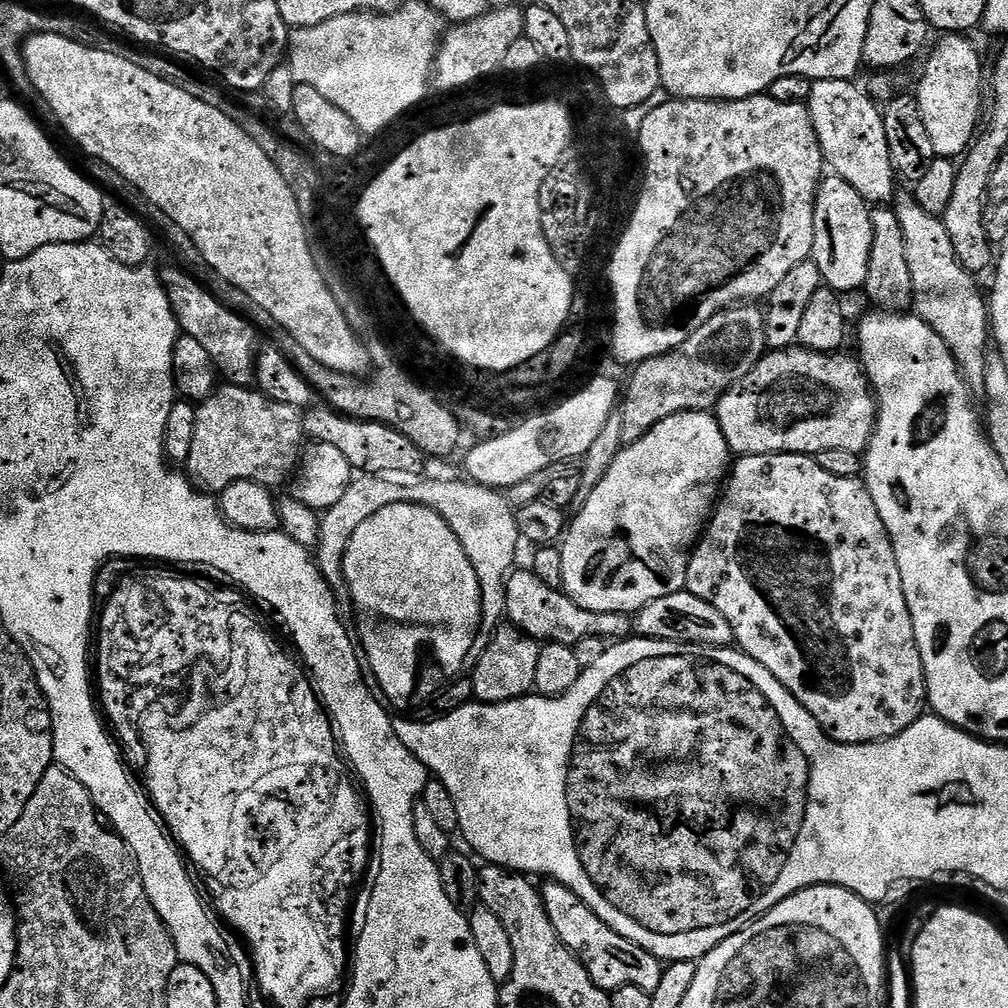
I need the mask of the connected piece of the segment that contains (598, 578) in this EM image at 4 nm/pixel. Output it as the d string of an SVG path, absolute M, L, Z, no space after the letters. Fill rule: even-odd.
M711 411L674 414L658 422L638 442L624 445L614 458L614 466L606 470L606 478L586 498L586 506L578 509L573 520L571 517L562 537L563 592L582 610L635 614L666 594L685 591L688 557L714 511L729 472L728 443Z

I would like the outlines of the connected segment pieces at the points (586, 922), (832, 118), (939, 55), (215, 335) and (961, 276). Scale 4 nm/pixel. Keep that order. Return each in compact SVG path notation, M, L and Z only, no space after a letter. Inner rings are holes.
M555 882L545 883L540 888L540 897L546 906L546 914L550 917L558 938L580 959L582 966L594 978L594 982L605 992L611 994L618 986L639 986L640 989L654 993L664 977L665 965L654 954L647 952L642 946L622 938L574 890Z
M818 80L810 90L807 106L831 175L850 182L870 206L891 205L898 192L898 177L890 158L890 142L886 142L881 105L852 80Z
M948 34L932 53L927 53L920 85L914 89L922 123L926 125L937 157L960 158L972 146L982 124L980 95L986 92L986 74L980 65L980 52L960 34ZM977 127L977 128L976 128Z
M176 268L161 271L159 277L168 295L172 312L176 315L177 329L183 335L194 338L206 349L206 354L210 354L217 373L227 383L249 387L256 378L257 329L238 313L228 309L221 300L216 299L195 275Z
M901 191L895 197L894 207L902 235L906 242L906 262L910 266L910 279L914 282L912 302L914 315L922 318L942 342L954 354L954 362L964 375L969 389L980 390L984 387L986 366L990 355L990 304L976 285L977 277L962 266L958 254L954 254L954 242L946 234L943 219L934 214L926 214L918 206L911 191Z

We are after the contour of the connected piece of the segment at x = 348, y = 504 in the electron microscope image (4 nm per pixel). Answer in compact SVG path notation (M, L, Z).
M360 474L352 481L352 485L342 494L342 498L334 506L330 506L327 512L320 516L320 543L314 552L314 559L320 566L320 572L324 575L324 580L332 587L332 592L336 595L336 606L340 610L341 620L348 622L353 619L352 600L348 596L348 587L344 581L344 559L346 558L346 546L350 546L350 538L354 538L354 530L366 522L366 518L371 518L373 514L378 514L386 506L395 504L421 504L427 508L433 508L458 534L458 542L466 550L466 558L470 558L470 564L474 566L474 574L478 574L478 582L482 590L482 618L480 619L480 635L477 636L474 646L470 646L468 664L474 665L482 654L486 654L486 646L490 646L492 633L500 627L506 616L506 586L510 573L517 567L516 551L522 545L522 537L518 530L516 514L508 505L507 495L503 491L487 488L481 484L473 484L467 479L461 480L420 480L424 478L408 478L405 484L399 484L399 479L391 475L374 476L371 474Z

